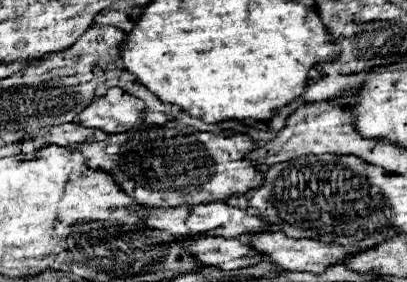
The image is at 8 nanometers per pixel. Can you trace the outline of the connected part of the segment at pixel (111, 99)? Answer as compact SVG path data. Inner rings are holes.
M112 87L108 95L94 99L92 105L80 113L80 123L106 133L120 133L138 127L144 121L144 111L144 101L118 87Z

